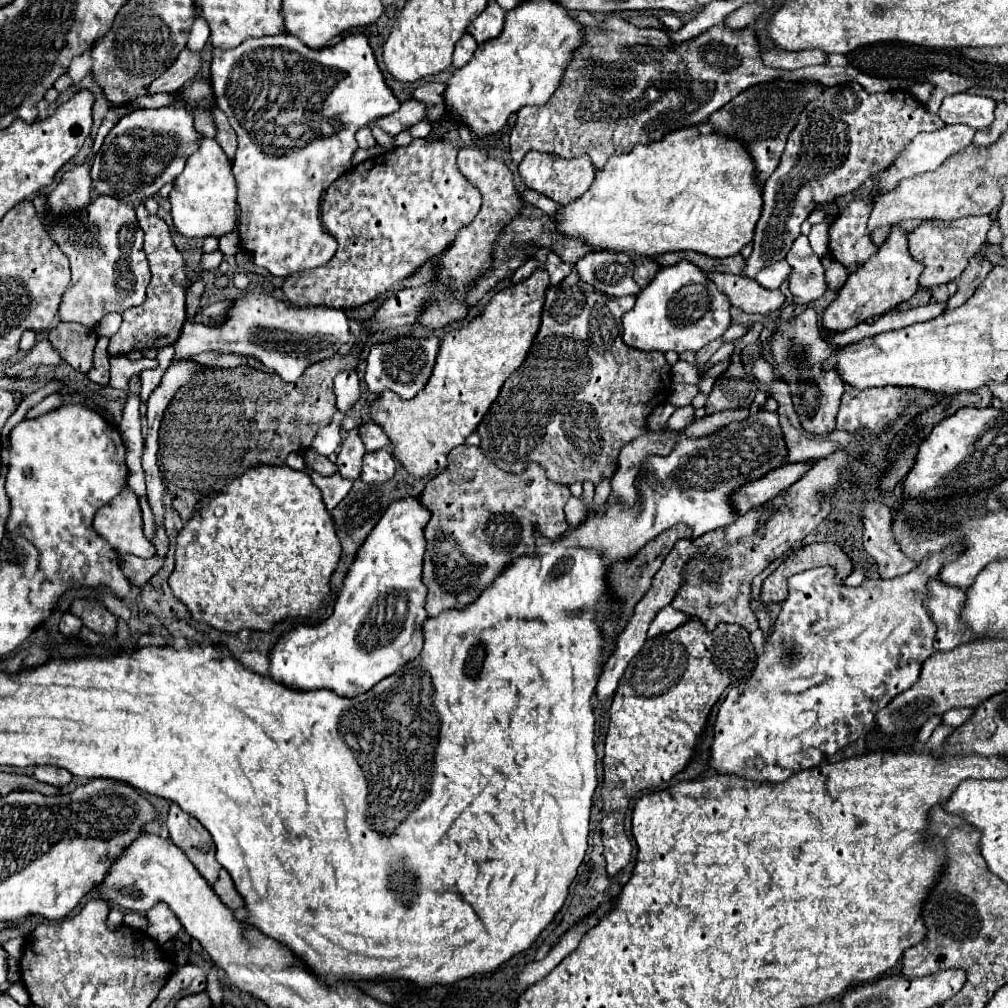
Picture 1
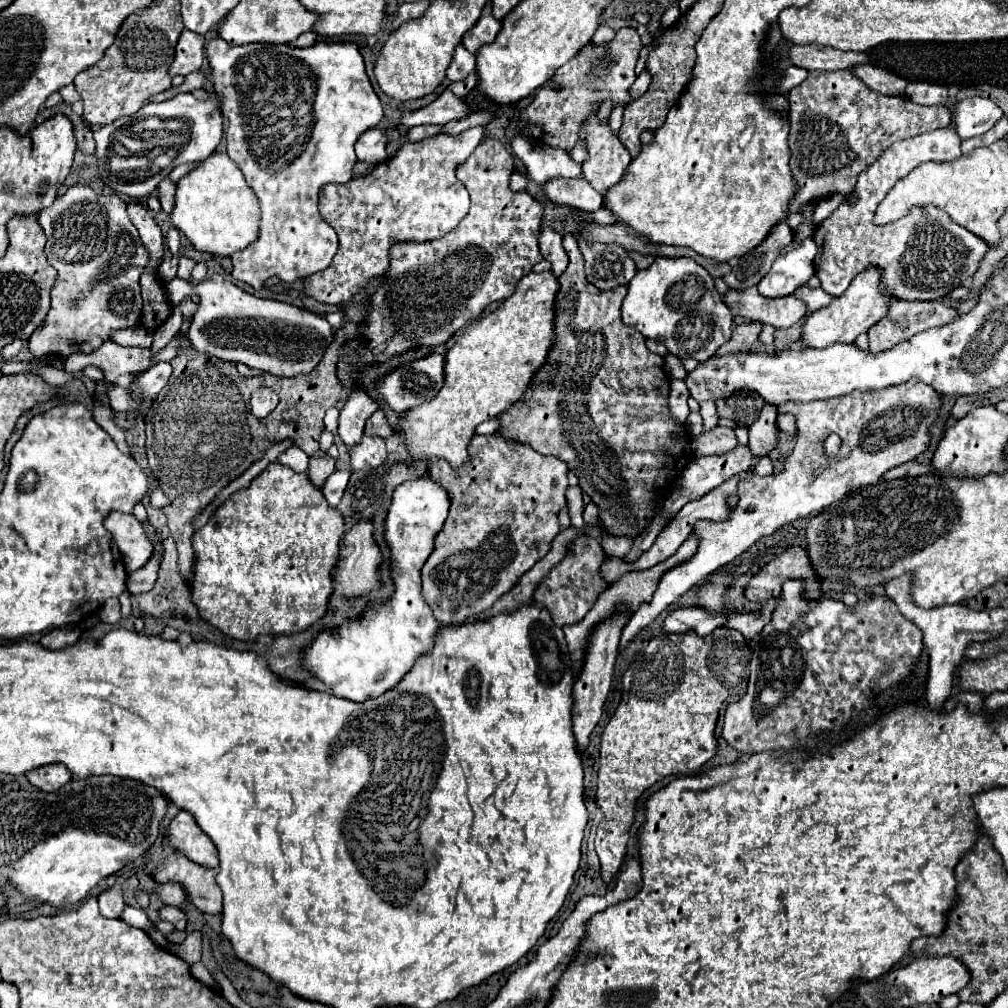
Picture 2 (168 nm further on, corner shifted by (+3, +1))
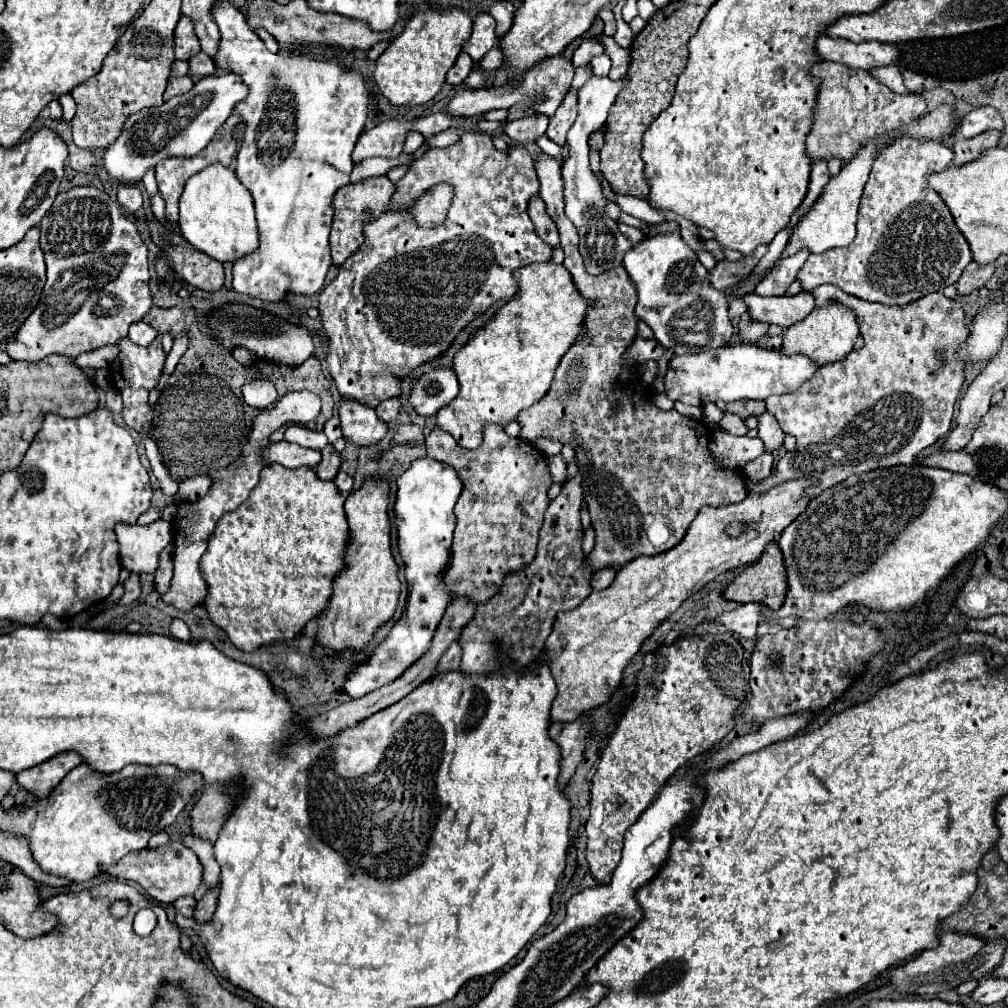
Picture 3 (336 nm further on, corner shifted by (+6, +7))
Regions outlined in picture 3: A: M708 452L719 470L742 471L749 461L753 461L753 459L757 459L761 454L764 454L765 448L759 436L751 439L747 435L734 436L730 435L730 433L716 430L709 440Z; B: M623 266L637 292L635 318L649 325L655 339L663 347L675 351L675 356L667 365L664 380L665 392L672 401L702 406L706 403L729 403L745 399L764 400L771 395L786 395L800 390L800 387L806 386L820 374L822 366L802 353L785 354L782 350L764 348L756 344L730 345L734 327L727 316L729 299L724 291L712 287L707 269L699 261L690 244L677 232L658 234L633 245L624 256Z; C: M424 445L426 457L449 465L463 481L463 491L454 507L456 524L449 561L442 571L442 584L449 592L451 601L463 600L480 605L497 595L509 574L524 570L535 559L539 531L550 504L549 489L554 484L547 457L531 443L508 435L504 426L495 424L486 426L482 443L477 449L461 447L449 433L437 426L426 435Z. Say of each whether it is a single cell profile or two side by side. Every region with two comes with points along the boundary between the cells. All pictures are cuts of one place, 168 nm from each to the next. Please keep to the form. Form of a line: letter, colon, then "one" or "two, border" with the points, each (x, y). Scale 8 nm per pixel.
A: one
B: two, border (729, 344), (702, 350), (675, 355)
C: one

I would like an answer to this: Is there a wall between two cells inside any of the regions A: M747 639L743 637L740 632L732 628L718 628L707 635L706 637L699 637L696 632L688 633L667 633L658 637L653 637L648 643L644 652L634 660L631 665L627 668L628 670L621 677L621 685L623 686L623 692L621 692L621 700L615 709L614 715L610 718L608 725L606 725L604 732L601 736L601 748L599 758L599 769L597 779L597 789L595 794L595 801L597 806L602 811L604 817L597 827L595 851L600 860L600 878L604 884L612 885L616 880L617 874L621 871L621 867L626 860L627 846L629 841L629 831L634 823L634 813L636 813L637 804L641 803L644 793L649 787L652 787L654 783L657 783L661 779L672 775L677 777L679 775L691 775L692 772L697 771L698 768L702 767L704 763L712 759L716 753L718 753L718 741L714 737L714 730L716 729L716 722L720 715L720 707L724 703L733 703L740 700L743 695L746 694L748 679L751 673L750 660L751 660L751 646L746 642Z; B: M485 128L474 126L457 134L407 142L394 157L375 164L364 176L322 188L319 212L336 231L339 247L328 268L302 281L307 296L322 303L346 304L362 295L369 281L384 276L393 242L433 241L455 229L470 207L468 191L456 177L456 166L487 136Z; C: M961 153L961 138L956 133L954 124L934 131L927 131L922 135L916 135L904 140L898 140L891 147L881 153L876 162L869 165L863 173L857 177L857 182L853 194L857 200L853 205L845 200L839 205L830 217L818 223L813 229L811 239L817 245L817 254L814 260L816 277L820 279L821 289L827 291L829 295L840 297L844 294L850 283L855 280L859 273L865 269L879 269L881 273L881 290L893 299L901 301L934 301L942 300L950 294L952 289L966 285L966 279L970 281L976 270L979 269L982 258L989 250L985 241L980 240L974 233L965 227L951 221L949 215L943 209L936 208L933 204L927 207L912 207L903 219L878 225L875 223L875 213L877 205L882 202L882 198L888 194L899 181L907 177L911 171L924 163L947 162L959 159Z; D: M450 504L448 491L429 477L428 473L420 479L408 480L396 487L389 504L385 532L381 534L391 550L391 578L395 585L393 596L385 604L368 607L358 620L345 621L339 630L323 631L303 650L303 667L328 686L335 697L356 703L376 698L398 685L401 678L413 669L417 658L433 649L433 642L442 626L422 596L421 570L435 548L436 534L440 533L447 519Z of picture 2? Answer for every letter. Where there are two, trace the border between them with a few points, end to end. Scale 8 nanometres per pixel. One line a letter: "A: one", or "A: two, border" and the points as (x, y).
A: one
B: one
C: one
D: one

